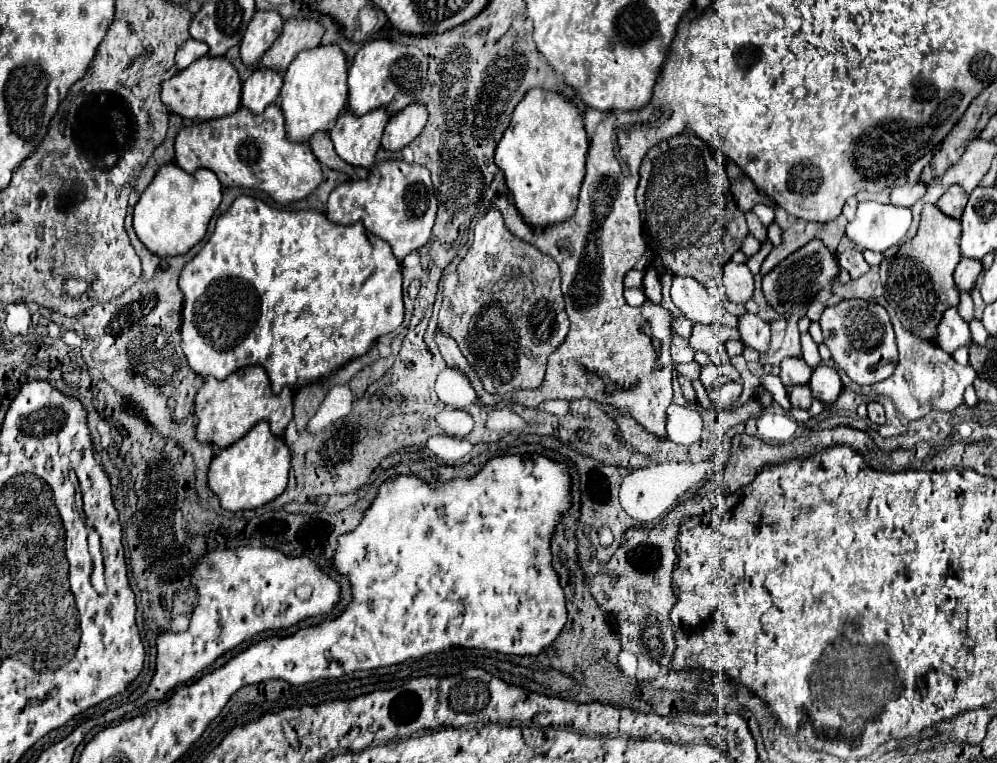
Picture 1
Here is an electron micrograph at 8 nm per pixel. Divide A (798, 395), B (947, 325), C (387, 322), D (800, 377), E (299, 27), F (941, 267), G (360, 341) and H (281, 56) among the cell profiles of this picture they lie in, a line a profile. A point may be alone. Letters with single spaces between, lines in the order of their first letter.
A
B
C G
D
E H
F

